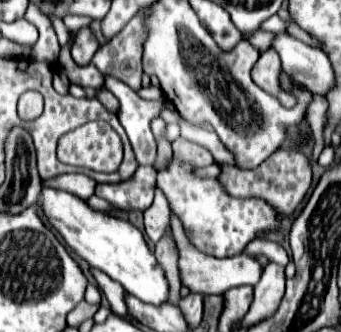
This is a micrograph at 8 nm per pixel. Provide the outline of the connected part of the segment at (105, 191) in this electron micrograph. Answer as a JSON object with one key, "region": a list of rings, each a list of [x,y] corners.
{"region":[[[138,167],[126,181],[98,183],[96,195],[118,211],[146,211],[152,205],[154,187],[154,167]]]}

